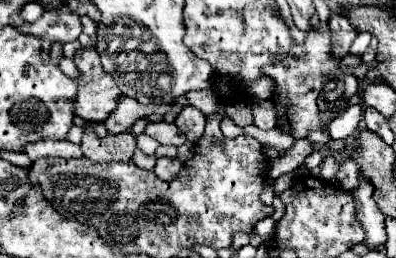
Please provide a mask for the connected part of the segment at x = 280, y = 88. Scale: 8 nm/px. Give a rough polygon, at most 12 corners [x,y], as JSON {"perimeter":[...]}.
{"perimeter":[[329,24],[307,30],[281,62],[273,80],[279,130],[307,138],[325,128],[317,108],[341,60]]}

